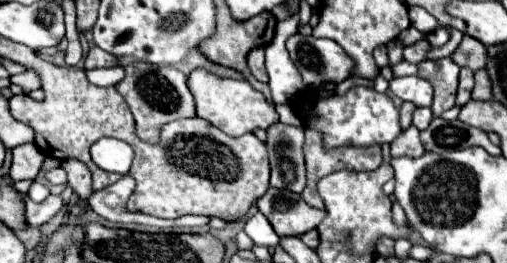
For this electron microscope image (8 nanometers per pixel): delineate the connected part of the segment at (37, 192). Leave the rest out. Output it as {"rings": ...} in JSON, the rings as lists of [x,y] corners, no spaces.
{"rings":[[[33,182],[33,184],[31,184],[29,198],[31,198],[33,202],[43,202],[47,196],[49,196],[49,190],[47,190],[47,186],[43,186],[43,184],[37,184],[37,182]]]}

